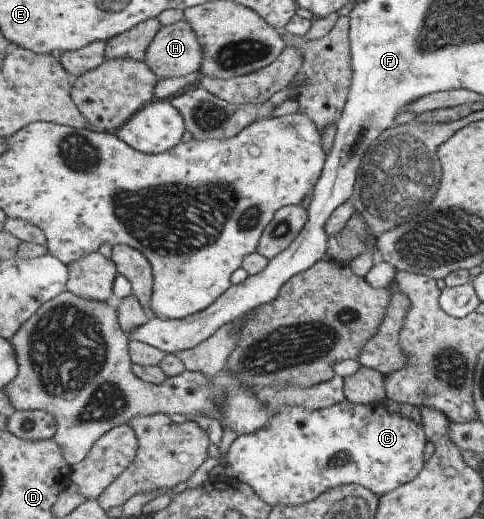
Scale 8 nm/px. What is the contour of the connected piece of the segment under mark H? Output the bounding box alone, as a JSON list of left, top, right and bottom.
[146,21,203,79]

